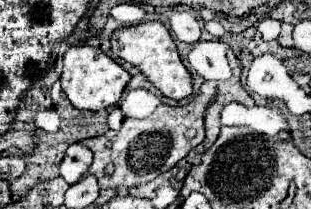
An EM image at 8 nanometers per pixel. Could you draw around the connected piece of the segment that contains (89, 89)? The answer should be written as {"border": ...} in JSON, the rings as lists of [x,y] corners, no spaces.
{"border":[[[73,45],[63,55],[63,73],[59,81],[61,81],[63,93],[77,109],[97,111],[119,103],[129,79],[131,75],[121,65],[117,65],[111,57],[107,57],[101,49],[95,49],[89,45]]]}

